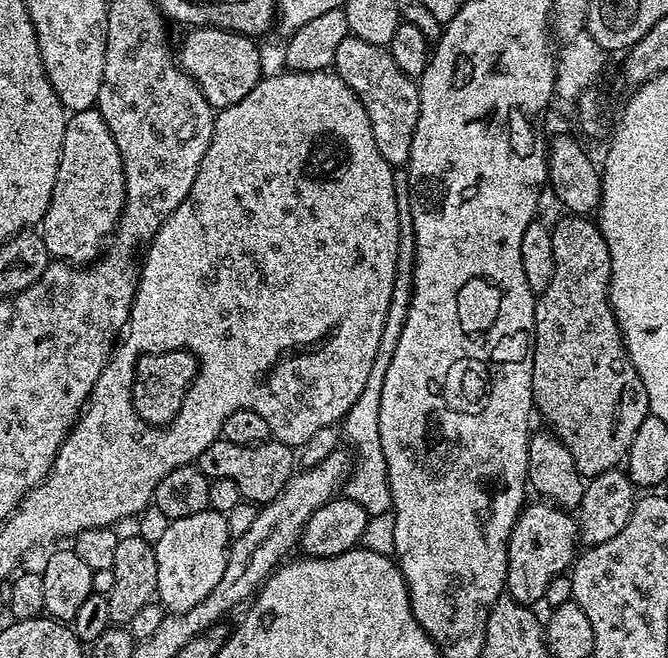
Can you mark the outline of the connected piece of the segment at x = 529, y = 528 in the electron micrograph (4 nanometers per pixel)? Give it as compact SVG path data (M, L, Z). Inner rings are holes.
M551 502L525 503L514 530L508 539L507 595L519 604L539 605L546 586L554 577L567 573L578 555L578 520L571 511L558 508Z

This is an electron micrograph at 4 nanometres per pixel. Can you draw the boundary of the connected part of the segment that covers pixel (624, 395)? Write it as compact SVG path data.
M571 214L565 215L565 217L565 220L551 225L552 241L554 242L554 278L550 278L550 286L546 286L546 290L536 296L532 403L539 419L541 416L542 419L548 420L547 427L564 443L566 450L570 450L570 458L574 458L574 466L578 466L581 476L591 478L603 472L609 472L611 468L617 467L627 457L630 442L634 442L634 434L638 434L638 426L642 426L642 422L650 413L646 386L642 386L642 378L638 378L638 370L634 368L634 362L628 357L628 351L624 345L624 335L620 333L612 304L608 301L608 287L612 275L610 274L610 250L606 246L606 238L602 238L599 227L591 219Z

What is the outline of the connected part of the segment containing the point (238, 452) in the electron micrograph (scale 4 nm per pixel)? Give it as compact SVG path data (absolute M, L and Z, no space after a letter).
M221 438L206 446L206 450L202 450L198 467L201 474L207 476L209 480L230 478L230 482L235 482L238 486L245 501L263 506L278 498L286 482L294 475L294 452L289 445L271 438L252 445L235 445L234 442Z

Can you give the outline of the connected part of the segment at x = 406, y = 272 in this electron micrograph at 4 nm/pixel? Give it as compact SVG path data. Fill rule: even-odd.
M411 222L400 225L398 238L398 266L394 274L394 290L390 294L390 306L386 314L386 326L382 326L382 338L378 342L378 354L374 354L374 366L370 366L370 378L366 378L366 386L362 394L358 394L358 402L350 406L350 410L342 421L342 436L347 447L354 453L354 467L342 492L345 497L358 502L368 511L369 516L386 514L392 510L392 491L388 481L386 458L382 454L382 446L378 438L378 406L382 406L382 382L386 382L386 369L390 366L390 358L394 358L394 349L398 347L398 338L402 338L402 326L406 326L408 311L412 305L412 275L416 265L416 235Z

